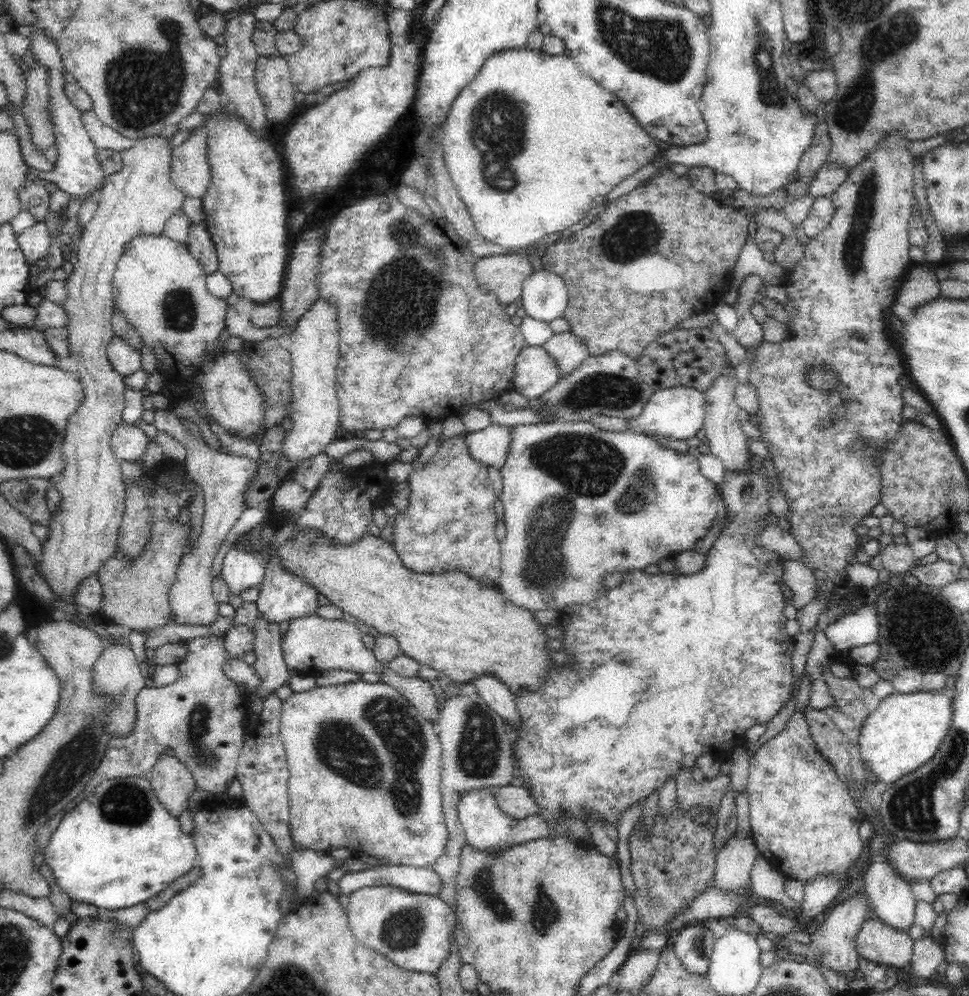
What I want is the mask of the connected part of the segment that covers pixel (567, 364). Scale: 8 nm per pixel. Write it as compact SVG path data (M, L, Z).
M570 330L554 333L543 347L557 362L562 377L578 368L578 365L590 355L583 340L572 334Z

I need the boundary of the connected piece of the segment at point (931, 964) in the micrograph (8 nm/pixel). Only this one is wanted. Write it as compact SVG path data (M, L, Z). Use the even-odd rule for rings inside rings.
M926 932L914 944L914 954L911 960L914 976L918 978L930 978L944 962L944 950L941 943L937 943L929 932Z

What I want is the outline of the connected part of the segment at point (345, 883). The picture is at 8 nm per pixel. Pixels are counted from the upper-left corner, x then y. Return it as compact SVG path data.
M376 865L360 872L349 872L337 880L337 886L339 894L346 895L364 887L393 886L414 894L434 896L440 890L440 877L432 867Z

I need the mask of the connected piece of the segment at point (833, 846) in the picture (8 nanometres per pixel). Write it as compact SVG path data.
M805 676L800 685L799 693L797 694L797 710L792 715L792 718L787 722L786 728L782 729L776 736L773 736L770 740L763 743L753 754L751 754L749 759L749 777L745 786L748 800L749 800L749 812L750 818L749 823L751 826L751 836L753 841L757 846L757 851L762 855L768 862L780 871L783 875L788 878L792 877L797 880L802 880L802 882L808 882L808 880L814 880L818 878L820 874L824 872L829 872L829 874L845 874L846 870L853 865L855 860L858 860L860 852L862 852L863 841L858 835L858 828L862 824L862 814L857 807L856 801L846 788L846 785L841 781L841 777L836 774L836 771L832 767L826 765L820 757L820 753L816 753L816 744L814 744L814 739L810 736L810 731L808 731L808 723L804 719L803 709L809 704L810 698L810 681L808 677Z

